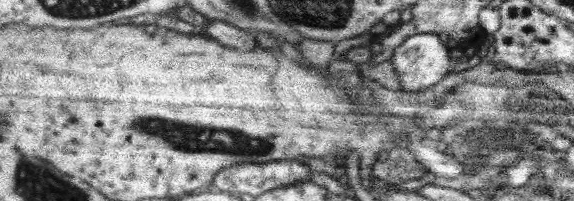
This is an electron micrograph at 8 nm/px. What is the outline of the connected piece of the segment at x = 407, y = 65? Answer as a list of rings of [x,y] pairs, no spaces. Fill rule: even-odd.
[[[433,32],[406,38],[390,61],[394,73],[400,75],[401,91],[405,93],[416,93],[436,85],[450,73],[448,49]]]

